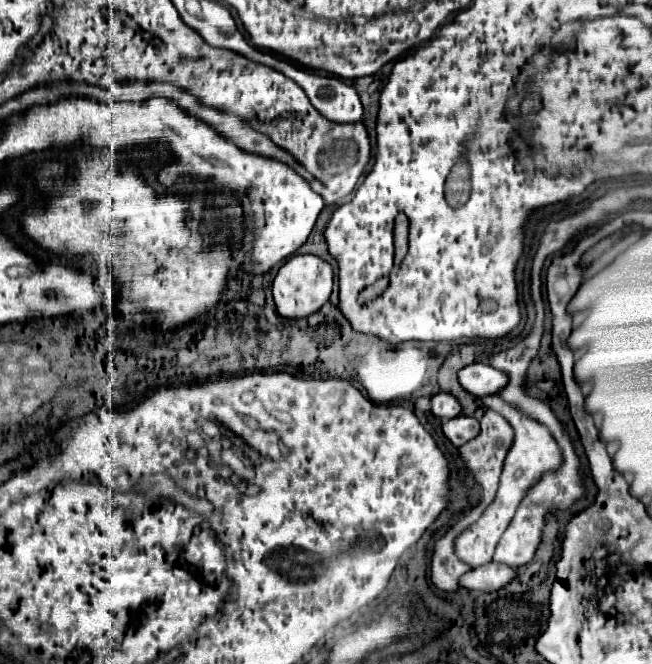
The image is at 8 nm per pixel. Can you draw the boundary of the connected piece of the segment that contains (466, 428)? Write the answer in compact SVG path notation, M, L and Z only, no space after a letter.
M457 416L451 418L449 422L443 424L443 434L455 444L455 446L463 446L465 442L473 440L479 434L479 420L471 418L471 416Z

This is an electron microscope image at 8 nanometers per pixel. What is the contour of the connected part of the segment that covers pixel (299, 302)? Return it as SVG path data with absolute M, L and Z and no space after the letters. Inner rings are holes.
M313 254L293 256L279 268L273 280L273 300L275 300L277 312L283 318L297 320L317 312L329 300L331 288L333 288L333 268L325 260Z

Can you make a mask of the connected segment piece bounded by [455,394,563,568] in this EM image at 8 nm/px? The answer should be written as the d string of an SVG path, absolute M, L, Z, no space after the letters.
M499 394L485 396L483 404L487 404L487 408L499 412L515 428L515 444L511 446L511 452L507 454L507 460L505 460L505 466L503 466L501 484L499 484L499 492L497 492L491 508L487 508L487 512L479 518L479 522L473 524L467 532L463 532L463 536L459 536L459 540L455 542L457 556L463 562L471 564L473 568L475 566L483 566L483 564L493 560L493 552L495 552L503 532L507 530L509 522L513 520L517 506L527 496L529 488L533 488L543 478L543 474L555 472L563 464L561 450L559 450L555 438L551 436L551 432L549 432L549 428L545 424L521 414L515 406L505 402Z

